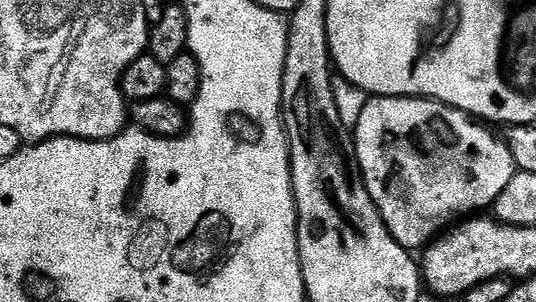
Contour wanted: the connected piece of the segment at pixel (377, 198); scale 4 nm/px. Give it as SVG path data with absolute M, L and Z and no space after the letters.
M372 97L369 98L365 108L362 109L361 119L354 130L354 159L358 164L361 177L364 178L366 189L382 217L382 221L388 226L388 232L406 249L423 249L437 238L445 229L451 228L457 221L480 213L483 207L491 208L495 204L498 193L510 185L514 174L512 154L507 142L503 138L495 139L488 131L489 128L483 122L477 121L464 111L448 107L444 103L437 103L434 99L422 99L419 97Z

